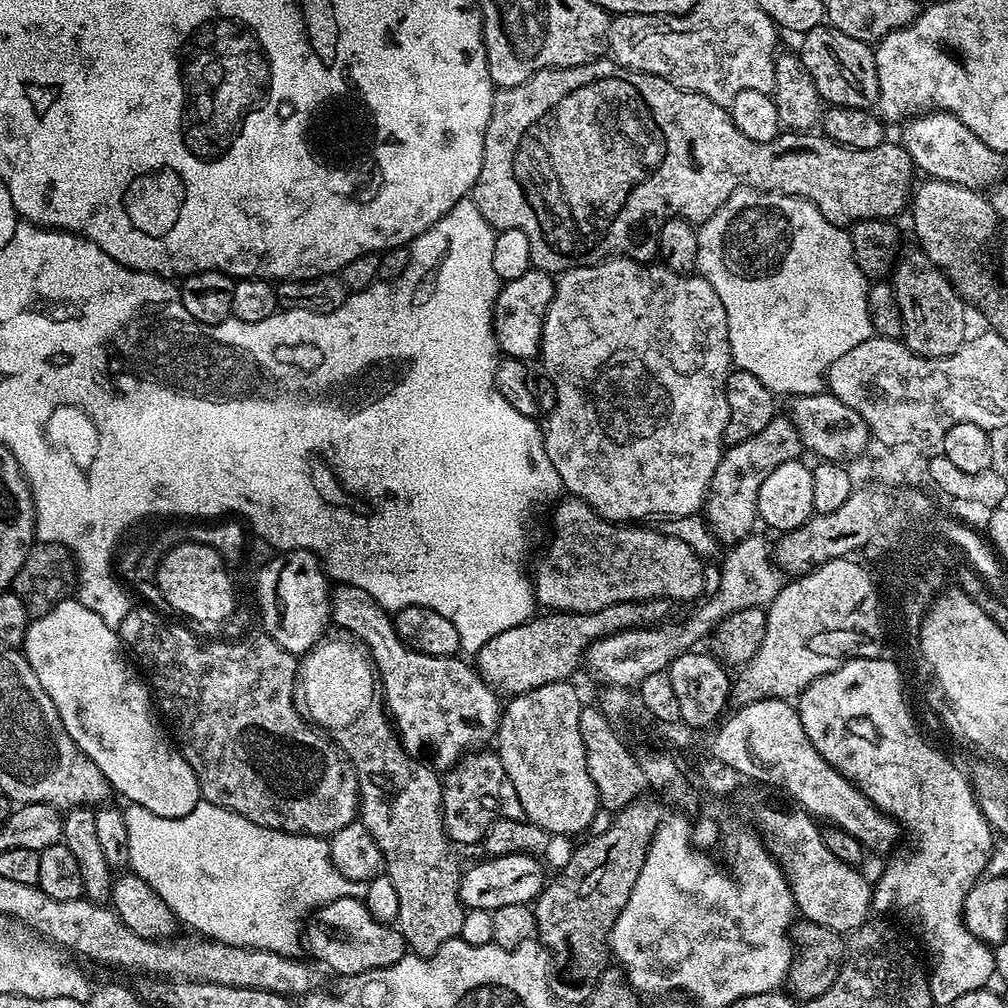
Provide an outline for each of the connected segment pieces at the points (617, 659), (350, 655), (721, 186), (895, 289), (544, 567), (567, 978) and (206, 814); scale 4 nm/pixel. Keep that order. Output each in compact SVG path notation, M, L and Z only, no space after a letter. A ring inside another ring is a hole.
M753 534L731 545L727 552L728 557L720 568L720 585L717 586L716 593L712 597L709 595L703 602L697 603L693 607L697 608L685 620L680 620L677 624L664 622L659 626L627 628L621 632L603 636L588 647L586 668L588 664L589 670L601 680L601 685L635 689L642 682L642 678L668 671L674 658L695 649L699 645L696 644L699 640L707 641L713 629L718 626L718 622L722 622L722 618L738 610L764 608L771 604L786 583L782 569L776 562L773 545L767 544L759 534Z
M348 638L328 639L323 639L301 657L297 665L294 702L306 720L335 740L354 766L360 787L359 823L366 826L380 847L386 875L398 889L398 918L395 923L404 935L405 945L415 955L429 956L438 950L438 946L457 939L463 933L466 911L460 900L462 864L456 861L452 853L453 841L444 829L444 785L437 769L411 756L402 746L388 710L384 707L384 693L378 687L375 669L367 651Z
M601 58L591 64L579 64L573 68L543 68L535 72L526 82L518 86L502 88L492 93L492 109L490 122L486 126L486 138L482 150L482 170L478 170L478 178L472 187L470 198L474 206L478 206L478 214L486 218L493 229L513 228L522 230L530 242L531 267L549 274L566 272L570 268L585 268L587 264L598 264L609 258L627 258L641 262L652 262L657 259L656 239L660 237L660 227L667 220L677 218L689 222L709 220L739 188L750 188L757 192L780 192L783 196L800 196L808 200L826 218L826 222L837 226L851 226L860 220L891 221L900 211L907 209L914 191L914 165L910 154L899 142L885 142L870 150L844 148L835 144L823 134L808 136L804 130L784 130L770 142L753 142L746 138L738 126L730 118L725 105L714 102L697 92L686 92L657 76L645 72L634 72L631 68L623 68L611 58Z
M919 250L899 257L890 272L892 293L896 296L902 318L904 335L902 342L920 356L949 356L964 345L965 301L953 288L947 276L930 262L930 258Z
M564 498L553 508L556 509L552 512L552 541L549 542L548 549L541 554L540 561L536 564L536 573L533 571L530 576L532 590L541 609L557 612L593 612L611 604L631 600L696 602L705 595L701 557L684 542L658 533L652 526L625 526L620 522L606 520L584 500Z
M641 798L630 802L625 808L619 809L615 813L616 816L612 820L612 825L609 828L604 828L601 830L597 836L592 836L589 838L585 844L580 844L572 852L572 857L564 864L564 869L557 874L556 880L549 879L547 881L546 887L539 896L536 897L534 901L534 907L536 910L536 927L538 929L538 938L540 942L548 949L549 953L560 963L560 976L561 980L558 979L554 984L554 991L561 1000L564 1001L565 1005L572 1006L572 1004L583 1005L592 996L592 992L596 989L596 984L600 980L600 975L604 972L605 968L609 967L610 964L610 941L612 939L612 927L614 922L618 922L618 914L622 914L622 906L626 906L626 898L630 898L630 890L634 890L634 882L638 882L638 874L642 874L642 866L646 862L646 854L648 853L648 847L650 842L654 838L656 833L656 827L660 825L660 821L664 819L666 812L665 809L660 809L661 801L648 800L649 798Z
M201 802L190 810L182 818L162 818L143 806L132 806L124 812L126 831L129 834L129 860L131 871L142 877L150 886L160 889L162 902L170 906L170 910L177 919L184 925L189 924L193 933L209 940L220 940L223 944L243 946L244 948L268 948L271 952L280 952L284 956L299 957L302 952L302 937L306 932L306 917L313 910L320 908L323 904L334 902L338 898L354 898L363 900L366 894L367 880L355 880L342 874L332 861L330 854L330 843L323 836L305 836L303 832L279 832L273 828L263 828L238 813L226 810L222 806L214 806L207 802Z

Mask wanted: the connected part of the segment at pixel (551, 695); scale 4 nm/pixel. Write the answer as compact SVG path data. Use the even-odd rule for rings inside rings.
M571 681L546 683L513 697L501 713L496 735L497 756L518 794L518 800L522 802L525 819L542 826L554 836L584 831L593 822L597 810L600 810L597 787L586 767L585 746L579 733L579 715L584 704L573 686Z

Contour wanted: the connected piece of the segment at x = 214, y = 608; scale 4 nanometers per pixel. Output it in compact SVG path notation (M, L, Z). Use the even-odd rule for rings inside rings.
M178 544L163 553L154 581L171 611L181 612L204 624L216 624L236 608L236 596L232 593L232 584L224 566L225 557L208 545Z

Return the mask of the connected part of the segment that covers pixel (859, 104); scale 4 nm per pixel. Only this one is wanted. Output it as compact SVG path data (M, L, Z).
M827 23L803 33L801 40L804 41L800 44L798 55L802 66L810 74L821 101L838 108L872 110L877 107L880 91L876 53L865 41L850 38L850 34L842 34L842 30L831 27Z

